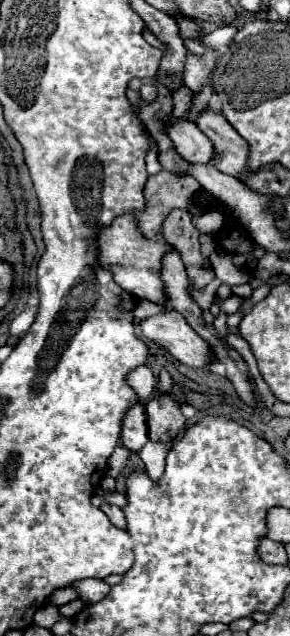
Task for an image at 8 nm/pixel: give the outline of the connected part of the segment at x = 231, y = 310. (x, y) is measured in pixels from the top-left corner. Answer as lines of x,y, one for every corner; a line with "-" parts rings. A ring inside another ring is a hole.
231,294
229,298
219,298
219,296
215,296
215,298
213,298
213,304
217,304
219,310
221,310
223,314
231,316
231,314
235,314
235,312
241,310
241,306
243,306
243,298
237,296
237,294

